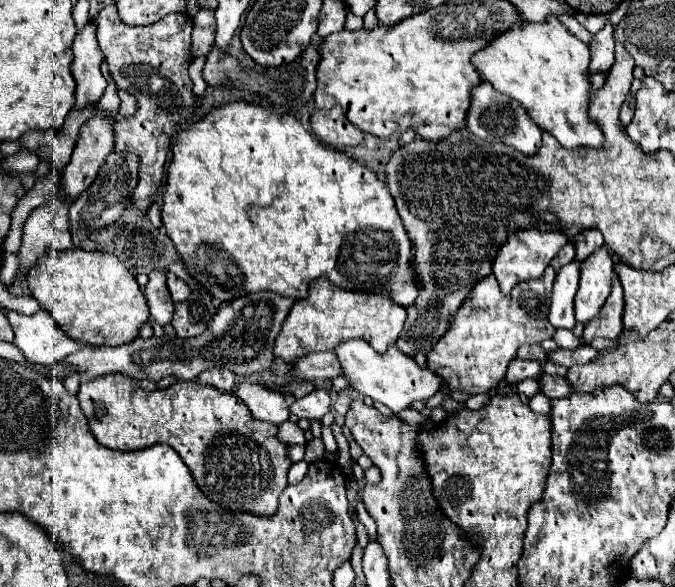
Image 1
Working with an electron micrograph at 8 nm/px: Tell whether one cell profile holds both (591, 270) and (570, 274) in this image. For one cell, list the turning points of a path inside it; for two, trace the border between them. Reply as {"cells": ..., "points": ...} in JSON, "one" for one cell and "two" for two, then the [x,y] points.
{"cells":"two","points":[[577,321],[575,319],[574,314],[574,298],[576,297],[576,292],[579,288],[581,263]]}

